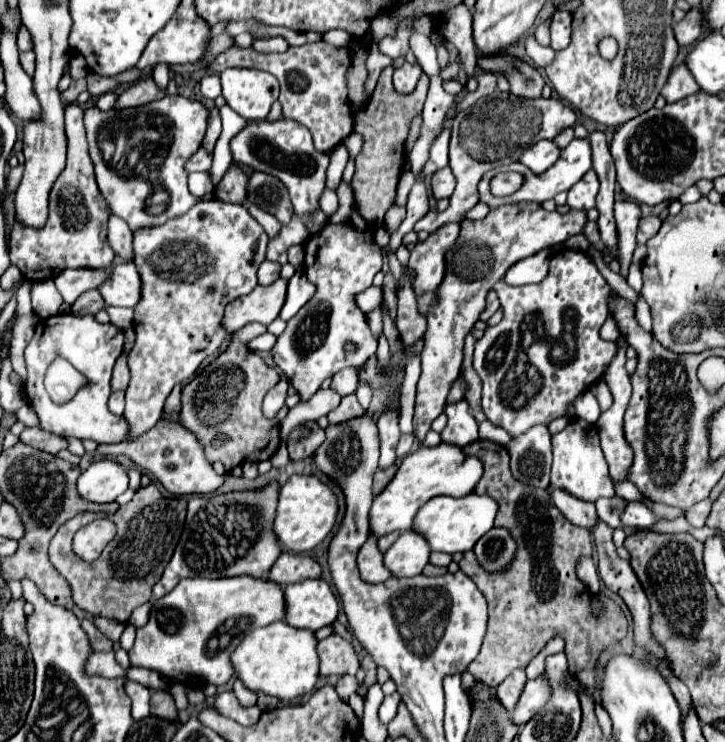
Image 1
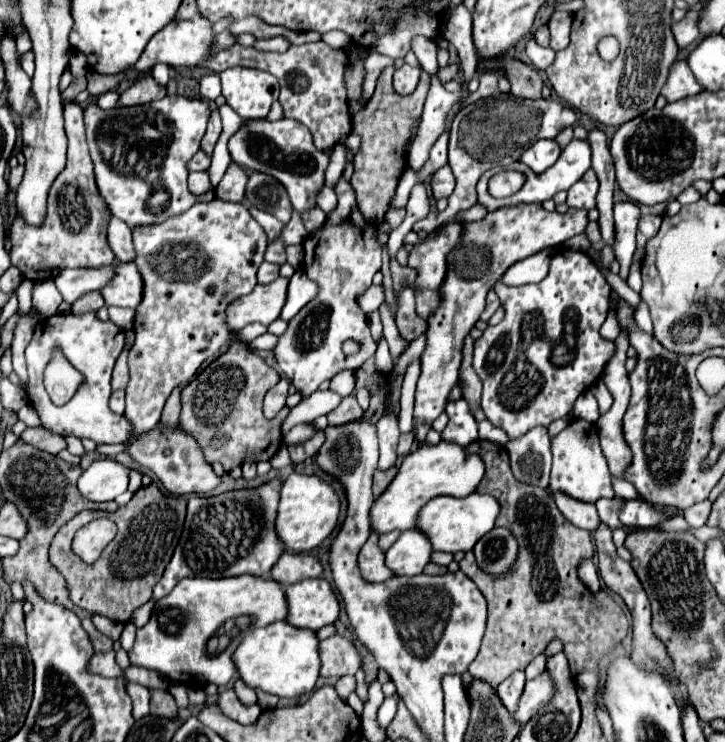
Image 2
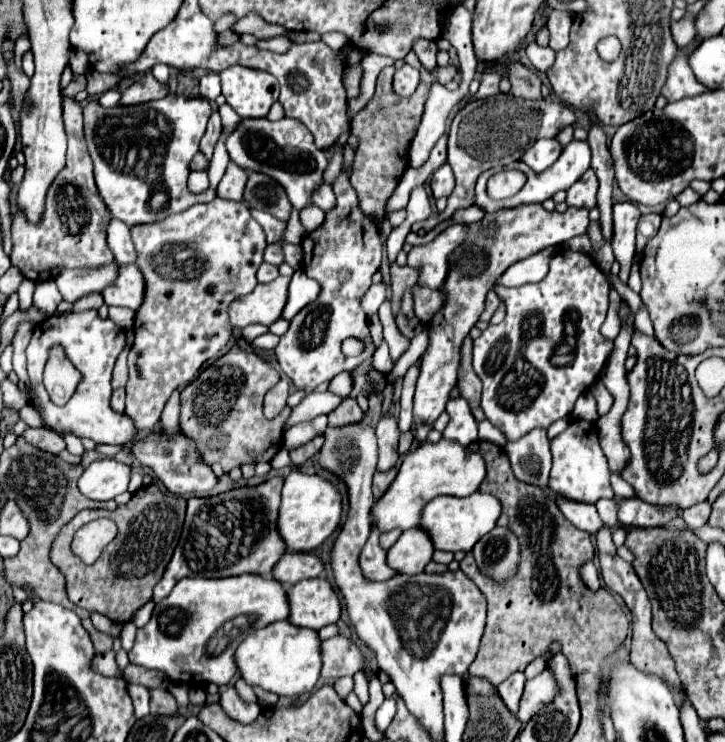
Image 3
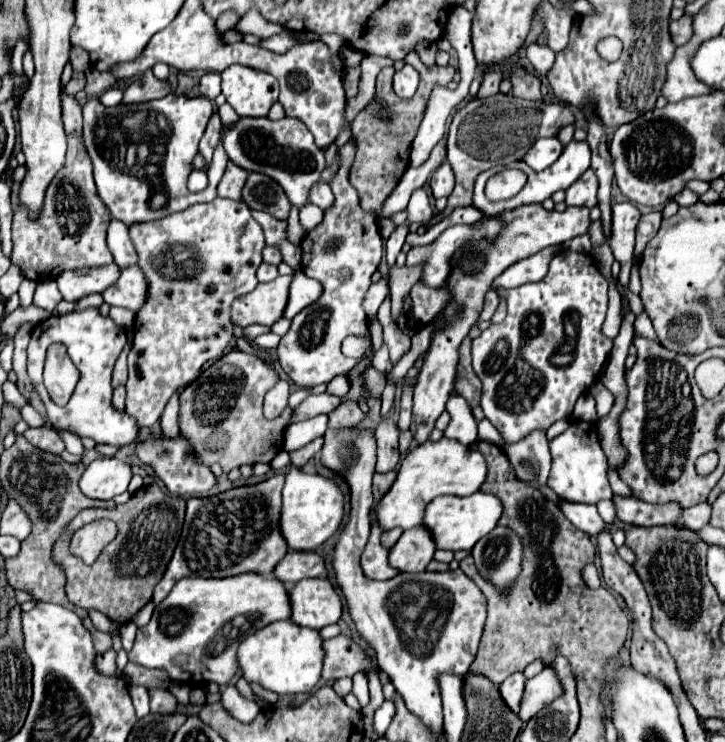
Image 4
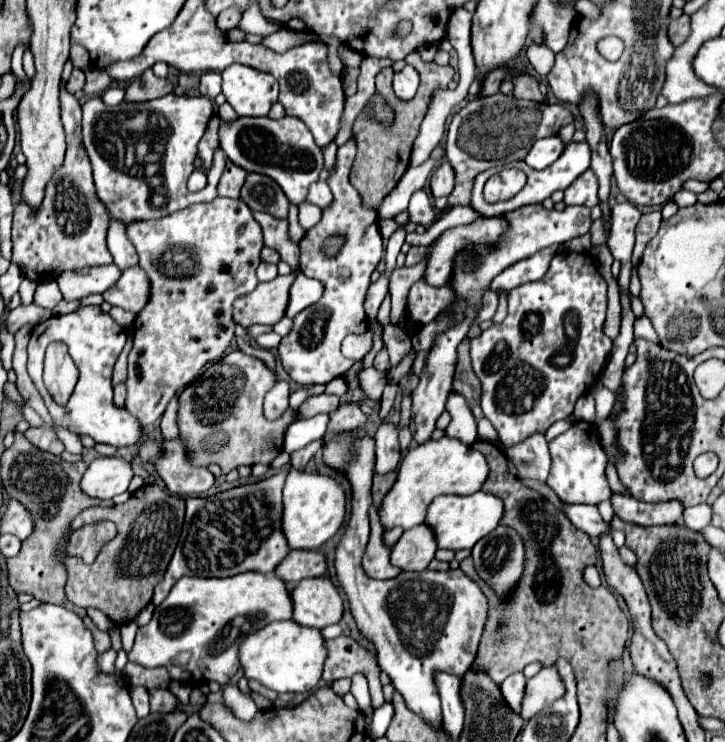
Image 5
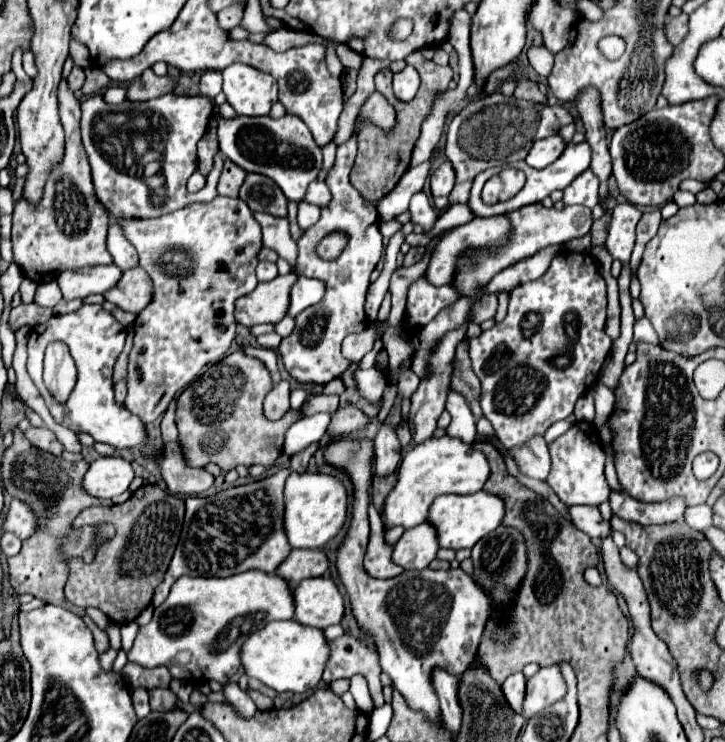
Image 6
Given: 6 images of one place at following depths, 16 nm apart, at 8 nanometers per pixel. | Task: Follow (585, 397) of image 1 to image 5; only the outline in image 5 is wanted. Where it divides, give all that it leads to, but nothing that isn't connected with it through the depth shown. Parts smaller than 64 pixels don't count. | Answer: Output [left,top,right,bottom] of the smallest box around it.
[574,394,596,421]

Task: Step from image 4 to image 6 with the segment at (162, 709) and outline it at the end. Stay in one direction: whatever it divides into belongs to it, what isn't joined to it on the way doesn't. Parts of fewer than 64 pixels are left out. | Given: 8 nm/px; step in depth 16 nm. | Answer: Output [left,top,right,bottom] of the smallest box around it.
[150,688,178,712]

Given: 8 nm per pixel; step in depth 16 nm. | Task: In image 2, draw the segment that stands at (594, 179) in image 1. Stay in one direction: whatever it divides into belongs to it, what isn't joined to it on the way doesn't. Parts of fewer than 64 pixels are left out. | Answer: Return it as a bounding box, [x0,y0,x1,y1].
[566,170,598,210]

